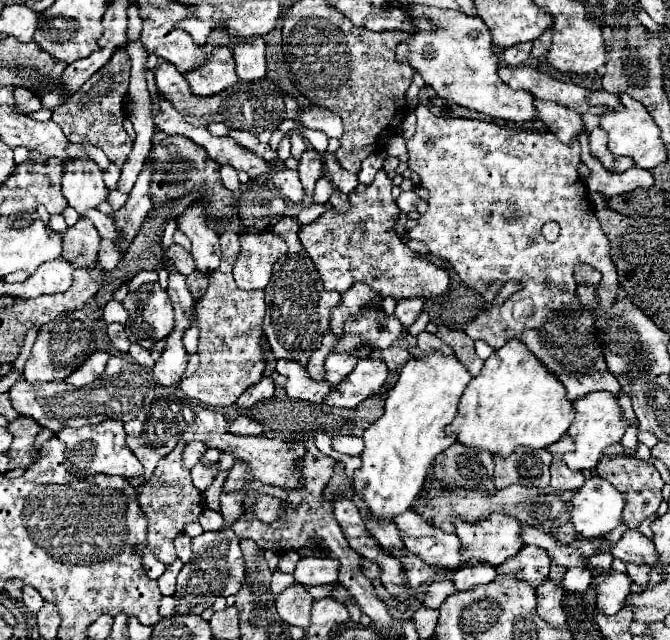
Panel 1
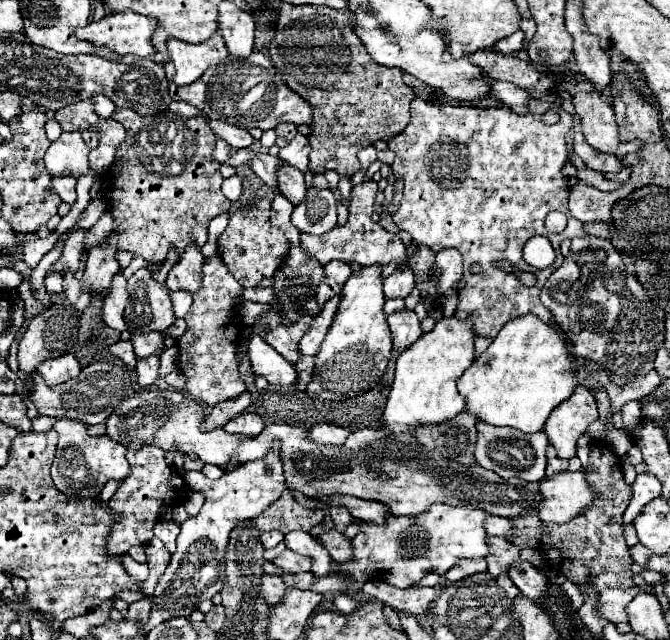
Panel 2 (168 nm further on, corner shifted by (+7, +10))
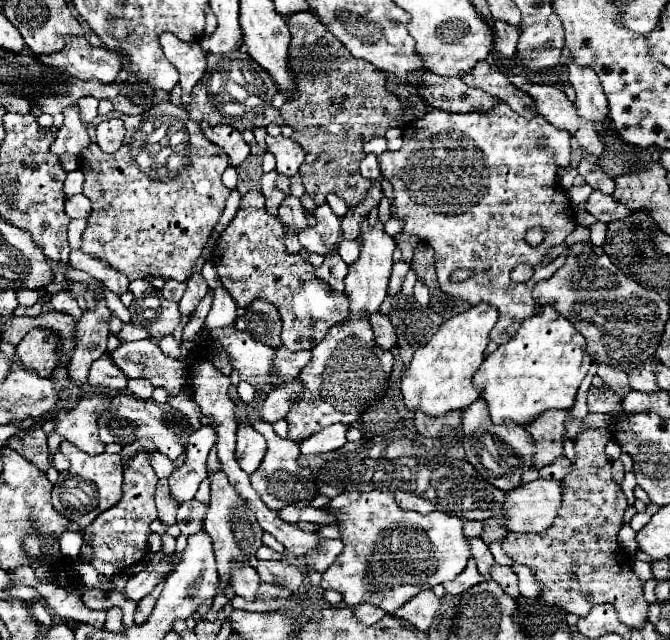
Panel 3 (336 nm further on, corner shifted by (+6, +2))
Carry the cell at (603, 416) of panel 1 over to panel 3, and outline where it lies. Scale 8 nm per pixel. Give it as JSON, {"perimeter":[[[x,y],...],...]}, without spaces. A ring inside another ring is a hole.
{"perimeter":[[[550,410],[542,412],[534,424],[526,424],[526,432],[536,442],[534,464],[532,468],[540,470],[550,466],[556,458],[562,456],[562,440],[564,436],[564,420],[568,418],[568,410]]]}

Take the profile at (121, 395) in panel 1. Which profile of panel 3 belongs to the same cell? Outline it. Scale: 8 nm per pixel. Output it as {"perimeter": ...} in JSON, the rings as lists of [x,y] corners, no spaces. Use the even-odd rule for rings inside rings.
{"perimeter":[[[88,394],[78,402],[78,406],[70,412],[64,412],[56,418],[56,432],[62,436],[62,440],[78,446],[82,452],[88,454],[100,454],[104,452],[104,446],[98,440],[98,416],[110,406],[112,396],[108,394]]]}

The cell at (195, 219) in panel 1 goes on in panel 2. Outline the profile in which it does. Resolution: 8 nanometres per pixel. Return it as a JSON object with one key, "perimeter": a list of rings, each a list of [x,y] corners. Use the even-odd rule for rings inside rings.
{"perimeter":[[[189,244],[185,248],[181,260],[171,268],[167,276],[167,288],[169,290],[187,290],[195,292],[201,286],[201,266],[203,266],[203,254],[197,250],[197,244]]]}

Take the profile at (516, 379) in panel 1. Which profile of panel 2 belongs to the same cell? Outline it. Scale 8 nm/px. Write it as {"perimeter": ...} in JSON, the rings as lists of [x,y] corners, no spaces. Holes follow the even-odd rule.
{"perimeter":[[[521,316],[507,322],[497,338],[489,344],[489,348],[475,358],[475,362],[461,374],[457,380],[459,394],[465,398],[465,410],[473,414],[477,420],[483,420],[493,426],[511,426],[521,432],[539,432],[545,426],[549,414],[567,400],[577,388],[577,380],[573,378],[573,368],[569,362],[569,348],[563,344],[557,330],[547,326],[535,316]]]}

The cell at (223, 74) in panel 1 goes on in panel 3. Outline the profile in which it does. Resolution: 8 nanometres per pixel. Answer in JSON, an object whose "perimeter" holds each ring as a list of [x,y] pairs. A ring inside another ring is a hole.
{"perimeter":[[[164,32],[160,36],[160,46],[164,56],[176,66],[180,72],[180,86],[182,86],[182,102],[190,102],[190,90],[206,72],[206,52],[200,48],[198,42],[180,42],[174,34]]]}

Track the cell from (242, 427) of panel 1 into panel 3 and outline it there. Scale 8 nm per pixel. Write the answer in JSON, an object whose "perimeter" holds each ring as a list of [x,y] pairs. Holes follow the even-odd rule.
{"perimeter":[[[242,424],[236,434],[236,460],[246,474],[258,470],[262,456],[266,454],[266,440],[252,426]]]}

